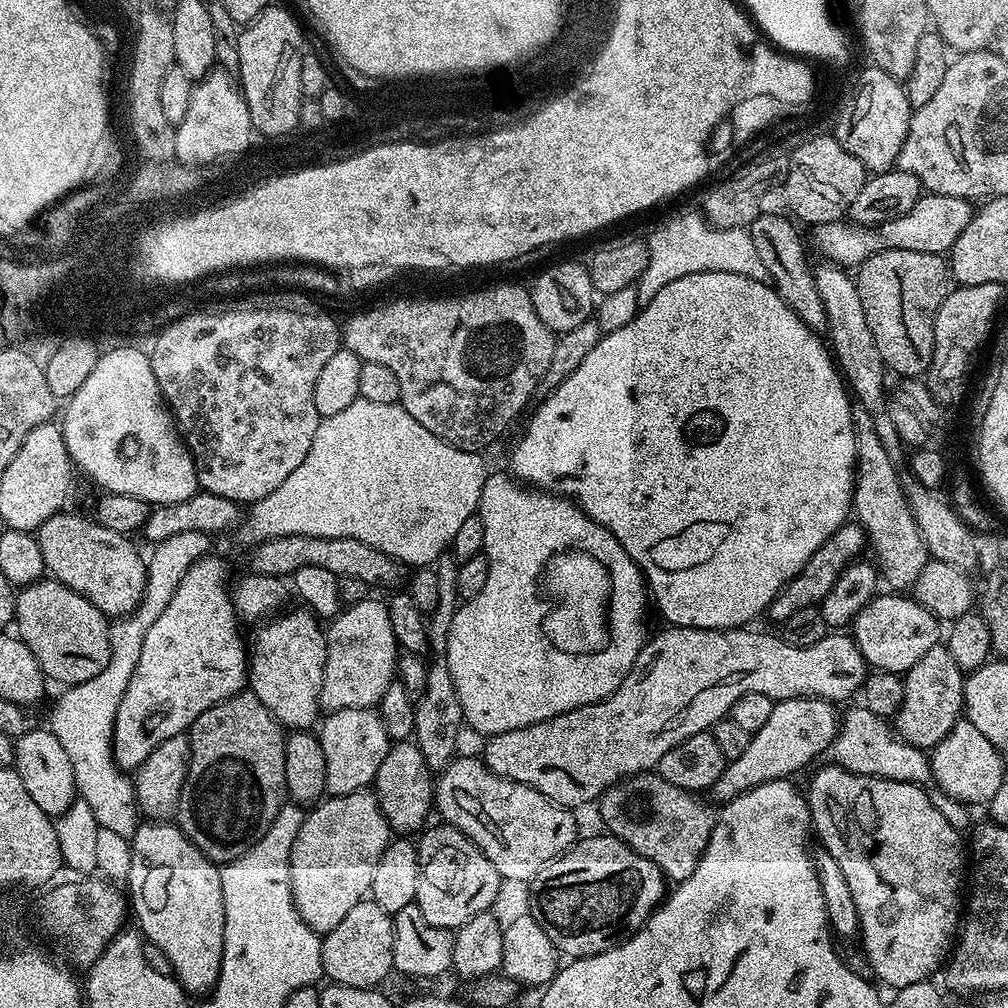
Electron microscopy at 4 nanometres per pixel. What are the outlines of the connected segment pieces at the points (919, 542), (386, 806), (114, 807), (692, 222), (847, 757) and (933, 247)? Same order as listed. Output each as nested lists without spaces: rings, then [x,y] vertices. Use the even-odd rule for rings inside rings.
[[[859,406],[853,407],[852,425],[856,428],[856,485],[852,487],[852,512],[864,529],[870,548],[876,551],[875,563],[883,583],[885,580],[892,590],[911,589],[918,574],[922,574],[922,566],[928,564],[928,547],[914,522],[912,508],[904,495],[904,484],[896,474],[896,462],[874,430],[872,413]]]
[[[396,742],[389,747],[382,766],[378,766],[374,793],[393,833],[416,834],[429,823],[428,811],[434,808],[434,772],[415,742]]]
[[[185,530],[183,534],[173,534],[162,542],[151,545],[147,553],[146,563],[148,565],[148,577],[144,593],[140,599],[140,605],[126,616],[115,617],[108,625],[110,646],[112,653],[106,668],[91,678],[72,687],[65,687],[60,696],[60,701],[52,708],[52,724],[50,730],[58,742],[62,742],[67,756],[70,758],[70,766],[74,766],[74,782],[79,799],[86,802],[87,806],[93,810],[94,818],[97,819],[99,827],[106,830],[114,830],[115,833],[131,838],[136,833],[138,823],[138,809],[136,806],[136,790],[131,779],[128,780],[120,773],[121,765],[112,756],[112,735],[114,734],[114,718],[118,714],[118,706],[122,706],[122,694],[126,694],[126,686],[134,674],[134,666],[138,666],[138,657],[142,654],[142,642],[146,638],[146,633],[154,622],[158,622],[158,614],[170,606],[170,598],[174,598],[174,590],[178,590],[178,582],[186,574],[186,570],[200,559],[201,556],[211,553],[213,537],[206,532],[198,530]]]
[[[699,211],[696,212],[680,212],[677,216],[662,221],[646,236],[650,262],[646,262],[642,278],[634,285],[637,305],[648,304],[650,298],[654,298],[658,290],[662,290],[662,286],[670,286],[670,282],[686,278],[686,274],[725,272],[742,274],[755,280],[768,280],[766,265],[762,263],[762,257],[754,247],[754,238],[748,228],[716,228]]]
[[[853,706],[845,716],[843,713],[842,719],[839,721],[836,736],[832,739],[830,755],[832,755],[830,760],[833,765],[845,768],[854,774],[912,783],[923,788],[929,796],[930,802],[954,828],[964,830],[973,823],[972,816],[968,813],[971,812],[969,805],[950,798],[937,786],[932,773],[932,761],[926,755],[925,749],[915,748],[913,744],[907,744],[905,740],[901,740],[896,735],[893,725],[885,717],[870,714],[870,710]]]
[[[924,194],[906,214],[890,222],[882,222],[874,228],[865,228],[863,224],[836,221],[817,225],[814,229],[814,244],[829,263],[839,264],[843,268],[859,266],[887,248],[898,250],[922,250],[922,254],[951,253],[954,242],[966,230],[974,215],[971,200],[954,198],[946,194]]]

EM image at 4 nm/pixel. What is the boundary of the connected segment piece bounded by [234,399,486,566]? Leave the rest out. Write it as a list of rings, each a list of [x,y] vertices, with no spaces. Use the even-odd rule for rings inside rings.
[[[362,399],[355,400],[350,402],[350,406],[346,406],[346,410],[321,419],[318,430],[314,434],[314,442],[310,442],[310,454],[306,454],[306,458],[302,458],[302,466],[297,466],[294,469],[294,474],[290,474],[290,478],[286,478],[286,482],[282,482],[282,486],[278,486],[278,490],[266,494],[266,498],[255,501],[249,507],[252,508],[249,512],[247,509],[242,523],[235,529],[234,535],[240,540],[253,539],[252,541],[272,540],[276,536],[354,538],[358,542],[366,542],[370,546],[382,550],[382,554],[392,557],[393,560],[401,565],[432,566],[440,555],[449,551],[454,534],[458,534],[458,529],[462,527],[462,522],[466,522],[466,518],[477,515],[486,475],[482,457],[483,455],[480,452],[463,452],[446,442],[442,442],[442,438],[430,434],[430,430],[426,430],[426,426],[422,426],[422,422],[410,418],[410,414],[401,404],[366,402]]]

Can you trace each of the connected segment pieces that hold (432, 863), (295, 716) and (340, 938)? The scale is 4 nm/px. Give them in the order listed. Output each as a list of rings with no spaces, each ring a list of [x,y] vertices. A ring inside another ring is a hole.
[[[440,822],[437,825],[437,828],[425,827],[418,836],[423,882],[418,886],[414,902],[430,926],[455,930],[493,907],[492,903],[500,896],[502,877],[494,862],[486,858],[484,851],[469,836],[450,824]]]
[[[285,611],[261,623],[255,629],[256,637],[250,640],[248,652],[247,683],[251,692],[266,706],[266,710],[270,710],[272,717],[288,730],[311,729],[311,724],[317,723],[322,712],[320,691],[326,666],[328,637],[321,621],[313,613],[299,611]]]
[[[371,898],[360,900],[356,906],[338,926],[334,926],[329,932],[323,933],[320,942],[320,967],[323,975],[331,983],[342,986],[354,986],[355,988],[376,988],[387,978],[393,975],[392,959],[394,958],[394,930],[392,929],[392,916],[382,910]]]

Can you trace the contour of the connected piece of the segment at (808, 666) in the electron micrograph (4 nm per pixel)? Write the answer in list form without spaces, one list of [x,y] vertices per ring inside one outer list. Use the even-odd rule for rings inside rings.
[[[668,626],[663,630],[665,632],[658,633],[653,640],[652,637],[645,639],[642,650],[638,654],[630,674],[626,674],[622,686],[618,686],[618,690],[614,690],[614,694],[610,694],[605,700],[575,708],[566,714],[558,714],[546,722],[538,722],[525,728],[487,737],[485,744],[488,745],[485,746],[484,753],[482,753],[485,766],[502,778],[513,780],[538,790],[546,798],[550,798],[556,804],[562,805],[563,808],[576,810],[579,804],[588,804],[591,800],[593,803],[612,784],[617,784],[618,781],[624,780],[628,776],[637,776],[639,772],[653,771],[656,763],[662,758],[662,754],[666,754],[666,750],[674,750],[674,746],[686,742],[686,738],[690,738],[699,732],[707,732],[720,720],[725,719],[731,713],[734,702],[738,702],[738,698],[742,698],[742,694],[747,692],[750,694],[766,694],[766,698],[770,698],[773,702],[777,700],[793,700],[803,696],[812,696],[816,700],[841,702],[840,700],[846,699],[847,696],[855,697],[859,693],[860,684],[870,671],[868,663],[862,658],[855,640],[848,634],[829,634],[810,646],[799,648],[793,644],[787,644],[779,635],[771,636],[768,632],[751,632],[753,629],[748,626],[743,628],[674,628]]]

